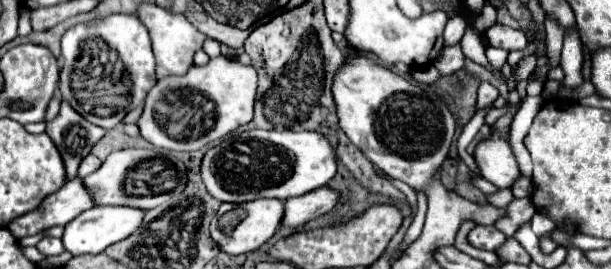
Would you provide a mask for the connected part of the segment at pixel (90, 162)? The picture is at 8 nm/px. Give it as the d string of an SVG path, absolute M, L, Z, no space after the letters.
M88 154L88 156L82 160L82 164L80 164L78 176L80 176L80 178L86 178L88 174L96 172L100 166L102 166L102 162L100 162L100 160L98 160L94 154Z

